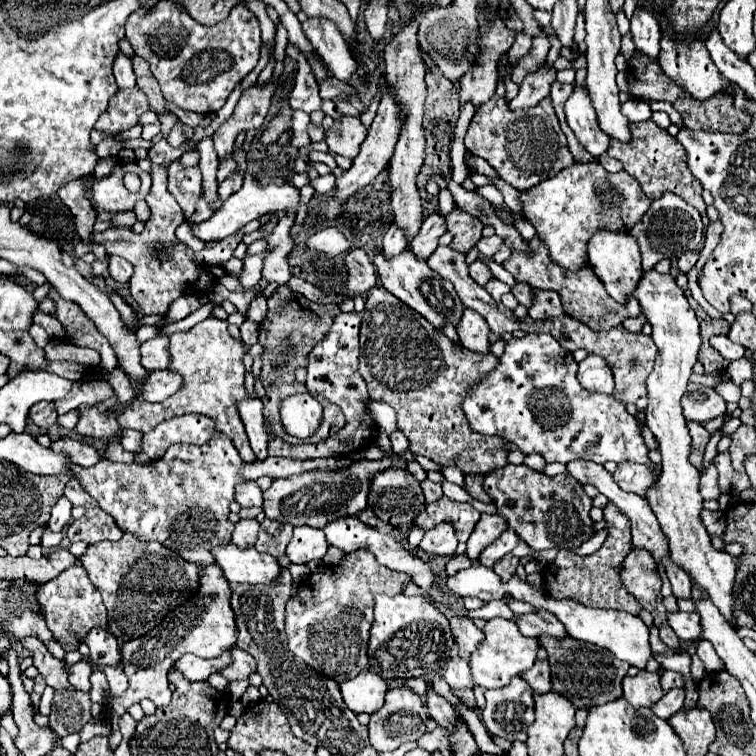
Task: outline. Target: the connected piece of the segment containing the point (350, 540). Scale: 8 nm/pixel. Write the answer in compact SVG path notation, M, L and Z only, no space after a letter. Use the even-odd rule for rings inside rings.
M346 517L346 519L338 519L338 521L332 521L324 527L324 535L328 539L330 545L334 545L336 549L340 549L342 553L352 553L356 549L368 549L370 553L376 555L378 563L392 569L392 571L400 571L400 573L406 573L410 575L410 579L420 587L420 589L432 589L436 587L436 581L438 581L438 575L430 569L428 563L424 563L420 557L412 555L410 551L404 549L404 545L400 541L396 541L392 535L384 535L380 533L378 529L374 527L368 527L364 525L358 517Z

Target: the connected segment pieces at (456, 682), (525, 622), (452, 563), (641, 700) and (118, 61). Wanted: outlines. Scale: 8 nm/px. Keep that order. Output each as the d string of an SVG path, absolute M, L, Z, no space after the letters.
M454 655L444 669L444 679L448 681L450 687L454 689L470 689L470 667L466 663L466 659L462 659L460 655Z
M536 609L532 613L518 615L514 621L518 623L518 629L524 637L540 637L540 635L552 635L558 639L566 637L564 625L550 611Z
M456 555L456 557L452 557L448 563L446 563L446 571L448 571L448 575L454 575L454 573L458 573L460 569L468 569L472 565L472 561L466 557L466 555Z
M640 671L634 677L624 677L622 679L622 689L624 689L624 697L632 707L652 707L662 695L662 687L660 687L660 677L656 673L648 673L648 671Z
M118 51L118 57L114 59L114 77L116 77L116 83L118 83L120 89L136 85L136 77L134 77L134 71L132 71L132 61L122 51Z

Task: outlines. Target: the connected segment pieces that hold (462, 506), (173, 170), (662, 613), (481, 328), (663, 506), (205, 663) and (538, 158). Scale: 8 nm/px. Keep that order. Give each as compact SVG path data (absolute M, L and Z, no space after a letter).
M442 497L438 499L438 503L426 505L426 509L418 513L418 519L414 519L412 525L422 529L432 529L438 523L448 521L454 527L458 541L466 541L474 531L474 525L478 523L478 519L480 519L480 513L470 503L460 503L460 501Z
M174 161L168 167L167 189L178 201L186 217L190 217L196 209L196 202L202 195L200 187L202 187L202 173L198 171L198 167L182 167L180 161Z
M644 549L630 551L630 555L624 561L624 569L622 569L622 583L638 599L638 603L652 613L654 625L660 629L662 643L670 649L680 647L680 639L676 637L674 631L670 631L666 623L666 609L662 605L662 595L660 595L662 579L648 551Z
M474 309L462 311L462 319L456 325L456 333L458 333L462 347L476 351L476 353L488 353L490 327L488 327L486 319L482 319L482 315L478 315Z
M656 269L644 271L638 283L638 291L634 291L634 297L638 299L642 313L652 325L652 339L658 347L654 371L646 379L648 405L644 413L646 413L646 427L656 437L658 449L662 453L662 475L658 479L658 485L654 485L648 491L650 499L648 503L654 515L658 517L664 535L668 537L672 561L684 567L684 571L692 577L692 581L708 591L712 603L734 625L732 589L734 589L736 563L730 553L716 551L710 545L710 535L700 521L700 511L702 511L702 495L698 491L700 471L688 463L690 433L686 429L686 419L680 407L680 399L686 391L688 377L692 373L702 343L698 319L670 273L658 273Z
M232 647L222 651L222 655L212 657L212 659L200 659L194 655L184 655L174 667L180 669L184 673L184 677L190 681L206 681L212 673L222 671L224 667L228 667L232 663L230 651L232 651Z
M494 95L474 113L464 143L466 149L486 159L496 169L496 173L518 191L526 191L574 163L566 143L566 135L562 133L556 113L552 109L550 97L542 99L542 103L538 103L536 107L510 111L508 101Z

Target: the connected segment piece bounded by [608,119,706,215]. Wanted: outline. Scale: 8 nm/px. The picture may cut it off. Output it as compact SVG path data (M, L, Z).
M642 121L642 123L630 123L632 129L632 141L630 143L620 143L620 141L610 141L608 153L616 157L622 165L624 171L632 177L636 177L648 195L648 199L660 199L666 191L672 191L680 195L688 205L696 207L700 215L706 215L706 205L702 199L702 183L694 179L694 175L686 167L686 151L678 143L676 137L672 137L666 129L658 127L654 121Z

